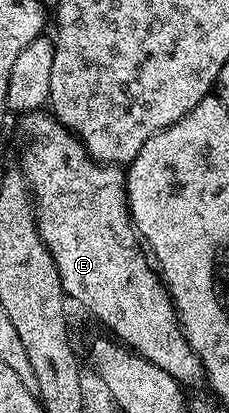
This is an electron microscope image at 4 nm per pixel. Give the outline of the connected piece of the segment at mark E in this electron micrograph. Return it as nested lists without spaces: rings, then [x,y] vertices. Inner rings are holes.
[[[37,110],[27,112],[21,117],[21,120],[22,132],[26,135],[26,165],[24,165],[26,181],[30,184],[30,190],[34,194],[34,207],[38,214],[40,238],[44,238],[44,246],[48,246],[48,250],[52,254],[52,262],[56,262],[56,270],[60,274],[63,292],[66,293],[73,303],[75,300],[76,303],[83,304],[92,315],[98,316],[99,322],[107,328],[103,328],[107,333],[113,334],[127,348],[134,349],[148,362],[160,366],[160,370],[172,374],[172,378],[178,381],[179,384],[190,389],[196,387],[200,382],[203,383],[206,380],[206,371],[202,368],[200,358],[194,353],[192,346],[186,340],[186,335],[182,332],[182,325],[178,322],[178,311],[174,309],[174,304],[170,300],[170,294],[167,292],[166,286],[162,283],[157,271],[152,267],[151,261],[148,259],[147,253],[139,241],[138,233],[134,230],[134,224],[130,221],[130,207],[126,201],[125,171],[117,164],[93,160],[86,152],[85,146],[79,142],[78,137],[68,131],[59,120],[54,119],[49,111]]]

